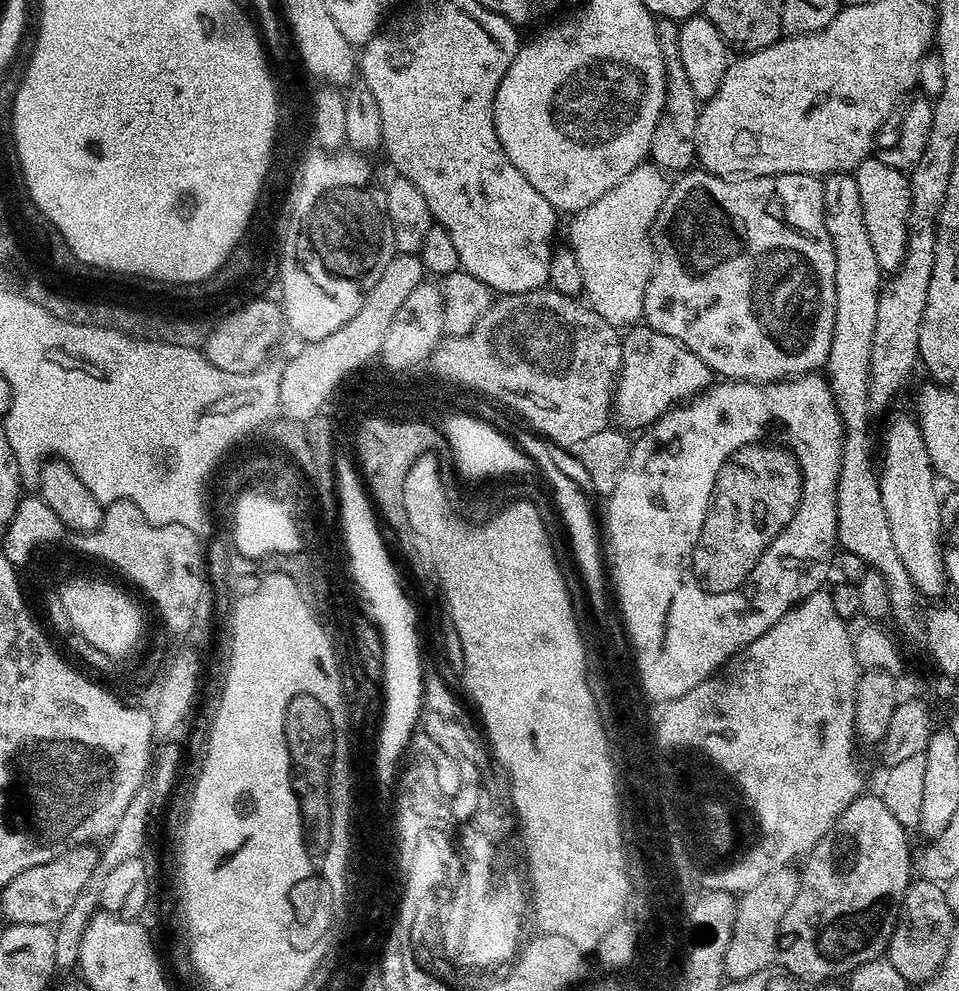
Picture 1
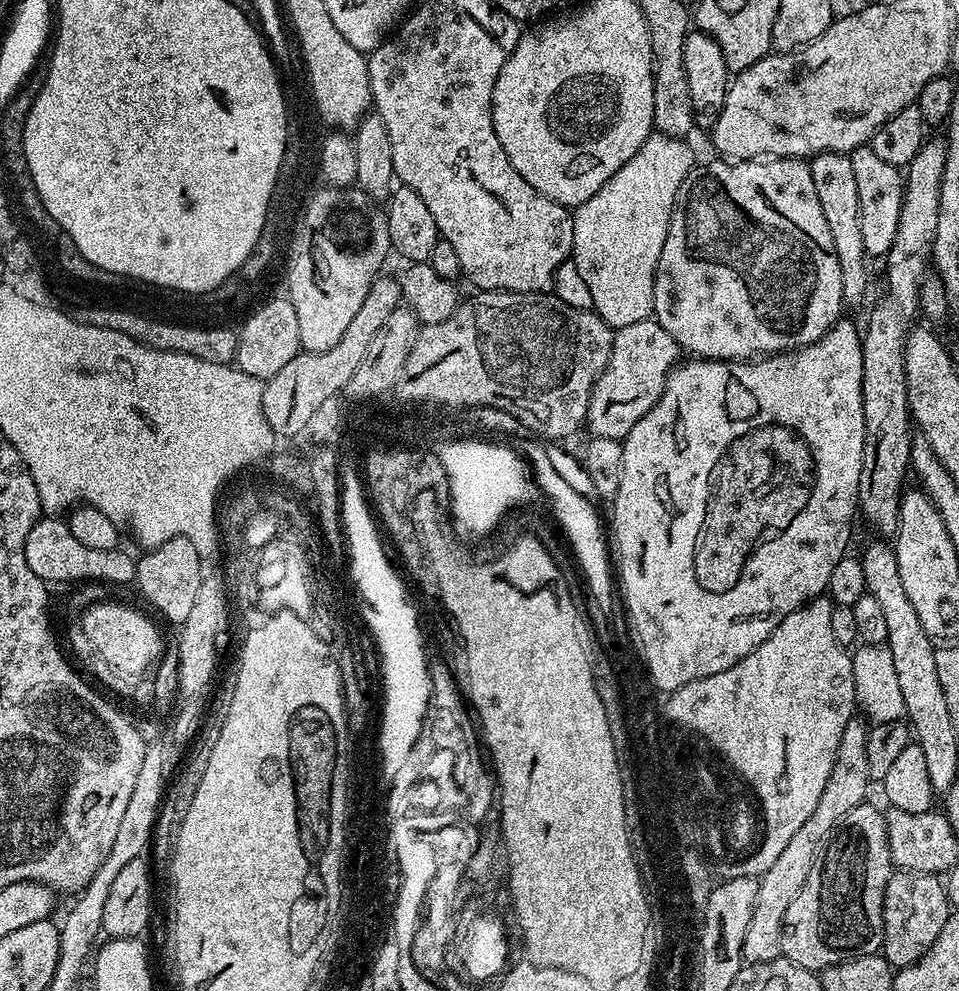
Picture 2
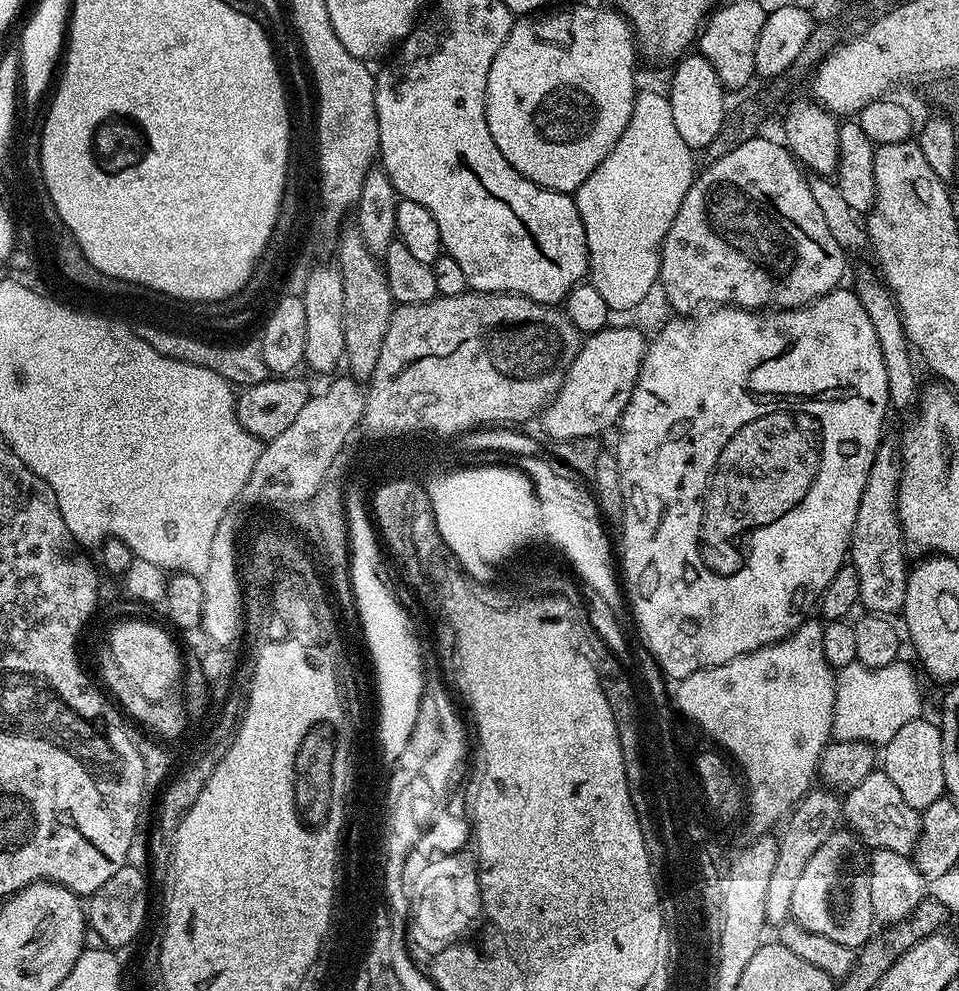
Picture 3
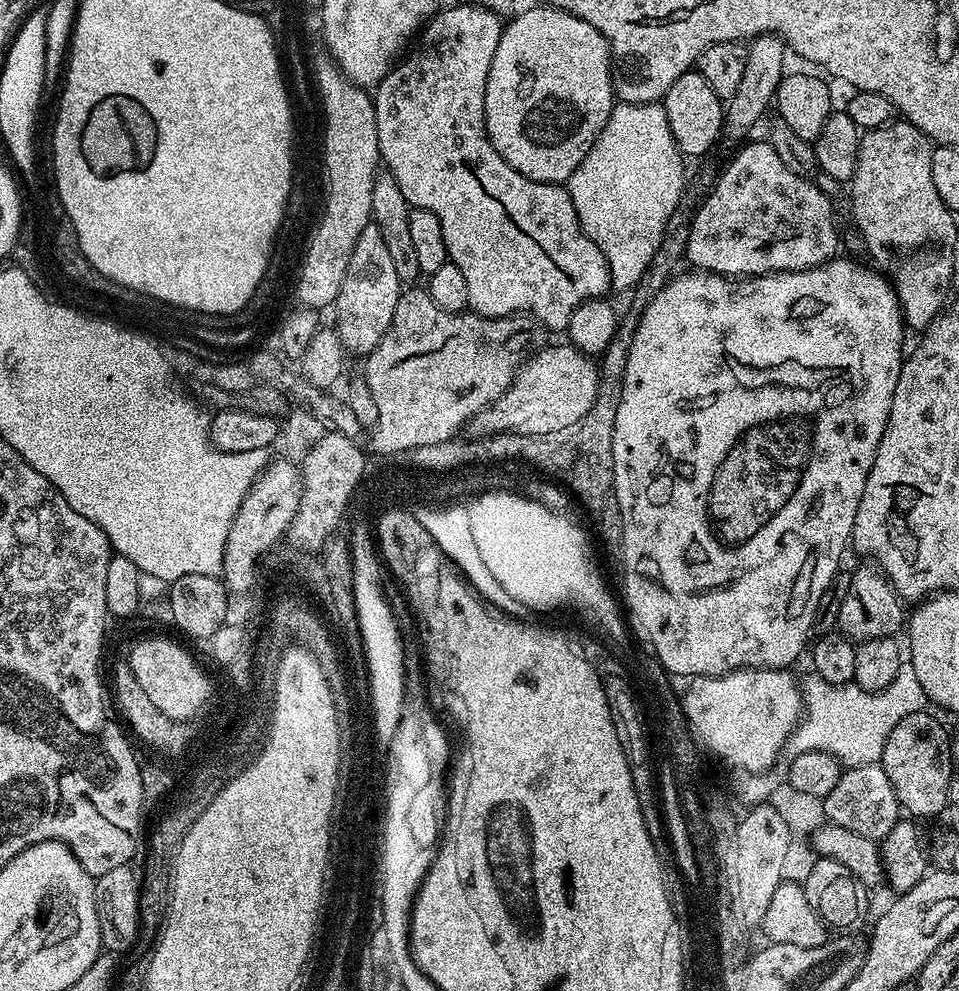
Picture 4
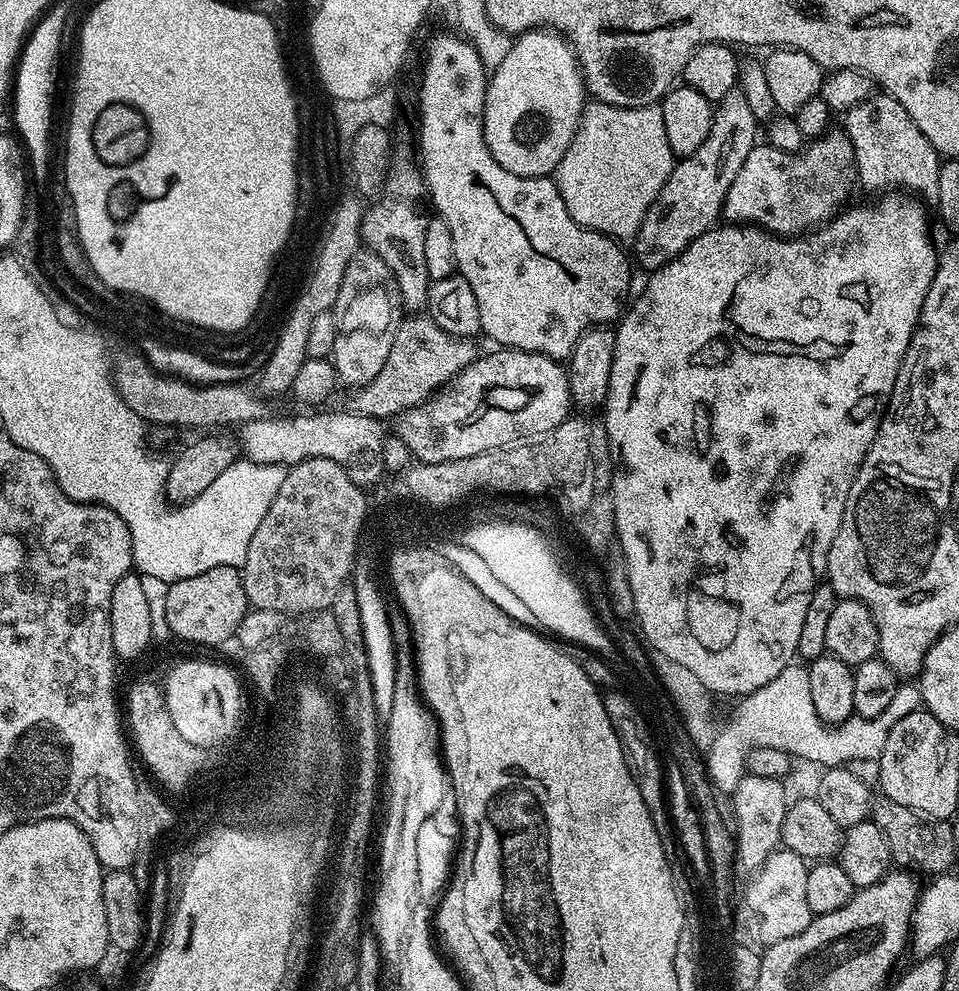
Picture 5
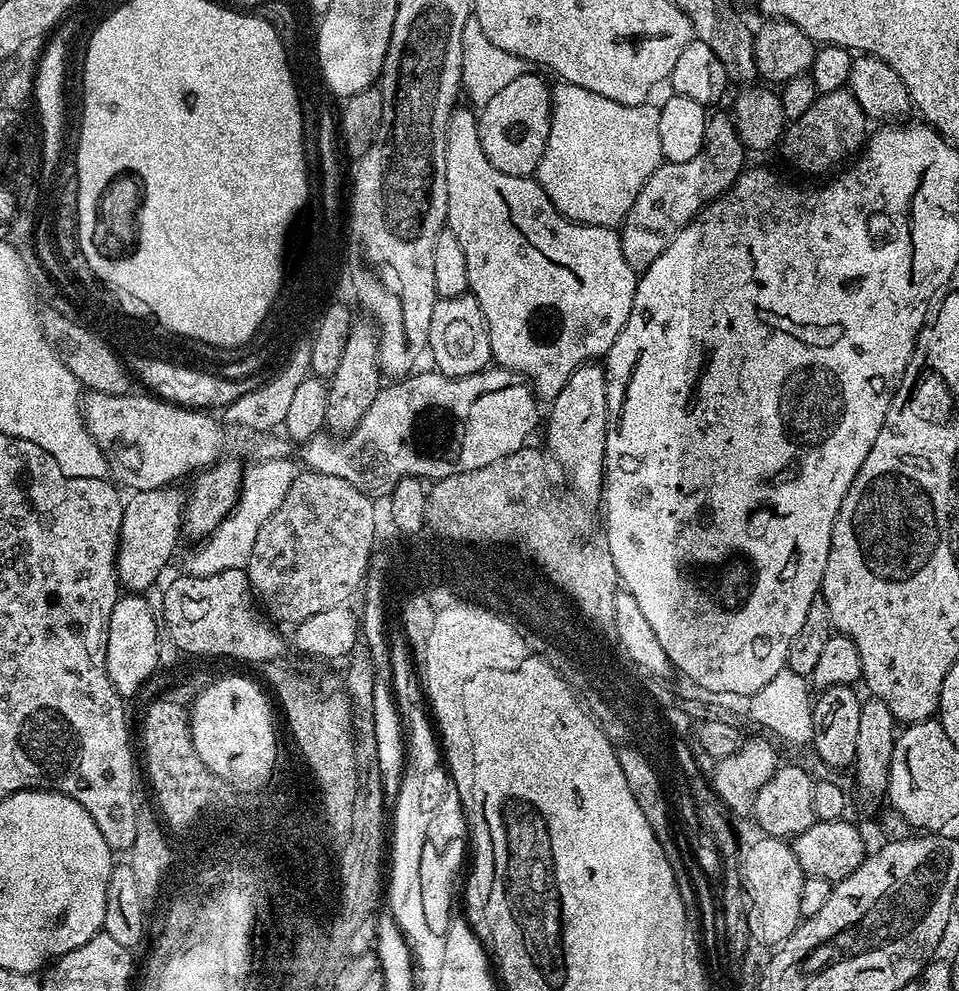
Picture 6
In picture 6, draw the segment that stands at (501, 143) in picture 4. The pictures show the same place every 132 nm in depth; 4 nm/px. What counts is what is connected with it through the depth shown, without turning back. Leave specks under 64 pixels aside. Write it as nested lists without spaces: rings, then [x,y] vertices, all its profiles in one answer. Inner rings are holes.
[[[529,74],[522,78],[514,78],[503,90],[498,90],[494,98],[483,101],[478,112],[478,138],[482,142],[482,150],[486,150],[486,158],[502,174],[511,176],[532,176],[535,173],[538,162],[546,150],[546,138],[550,138],[550,126],[552,125],[552,94],[549,85],[544,85],[544,80],[535,74]]]

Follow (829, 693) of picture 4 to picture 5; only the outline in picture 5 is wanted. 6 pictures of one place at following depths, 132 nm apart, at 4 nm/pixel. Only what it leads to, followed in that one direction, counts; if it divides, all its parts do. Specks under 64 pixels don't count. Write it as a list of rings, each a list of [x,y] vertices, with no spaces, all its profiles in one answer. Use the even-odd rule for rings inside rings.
[[[793,662],[780,671],[778,678],[766,682],[766,686],[754,690],[735,705],[739,711],[736,724],[740,726],[740,734],[744,732],[742,739],[752,736],[752,740],[764,740],[764,748],[768,744],[784,744],[784,752],[792,748],[788,755],[793,758],[801,757],[812,764],[834,768],[851,765],[851,760],[879,761],[890,730],[903,716],[917,711],[921,704],[919,687],[915,683],[904,682],[897,687],[894,702],[890,702],[882,715],[875,718],[853,715],[851,720],[832,727],[818,718],[818,710],[814,710],[807,667]]]

